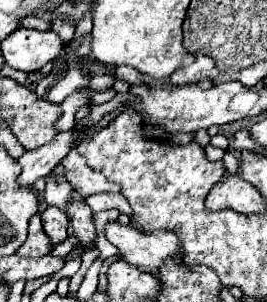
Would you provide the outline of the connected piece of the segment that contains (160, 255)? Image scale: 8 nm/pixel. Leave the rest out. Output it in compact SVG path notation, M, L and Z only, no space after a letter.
M109 221L105 225L105 237L119 249L119 255L139 267L139 269L145 269L145 271L155 271L159 269L159 265L167 259L167 257L179 257L181 261L181 249L179 249L179 241L173 233L165 233L165 231L159 231L159 233L143 233L139 229L135 229L133 225L121 225L119 221Z

